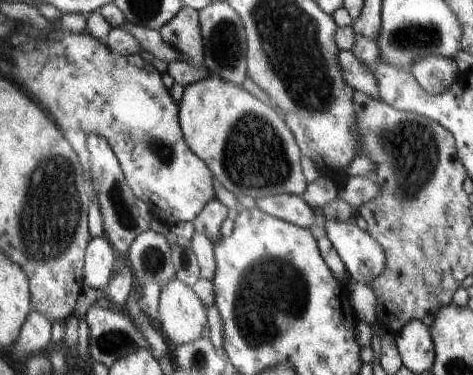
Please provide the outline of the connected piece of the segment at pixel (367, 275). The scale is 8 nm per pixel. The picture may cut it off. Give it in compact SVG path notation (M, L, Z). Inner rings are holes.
M325 217L323 220L326 226L325 235L338 252L340 259L344 262L350 279L361 284L369 284L373 279L376 279L382 273L386 263L384 250L378 245L378 242L372 239L366 231L348 221L326 223Z

